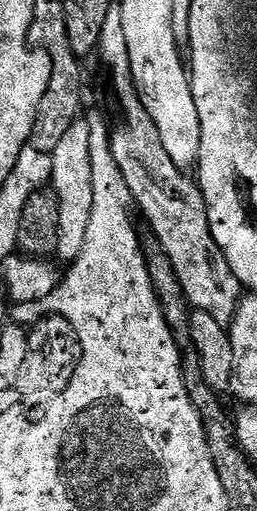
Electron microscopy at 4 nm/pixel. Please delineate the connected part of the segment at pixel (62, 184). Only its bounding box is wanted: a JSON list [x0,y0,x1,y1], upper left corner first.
[50,117,93,265]

